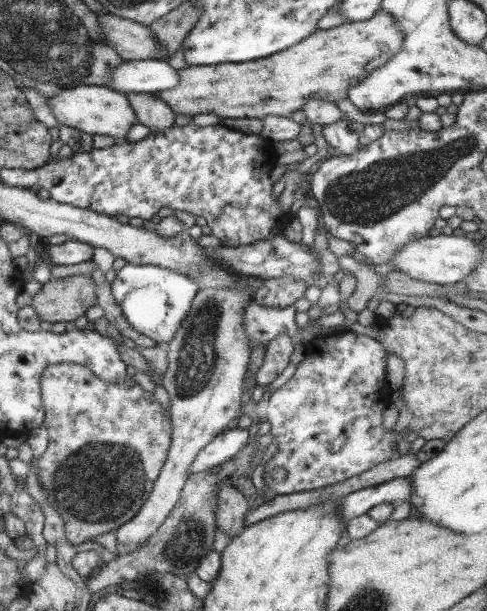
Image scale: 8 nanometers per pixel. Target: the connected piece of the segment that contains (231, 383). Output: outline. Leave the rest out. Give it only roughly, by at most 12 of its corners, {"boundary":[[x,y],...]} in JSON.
{"boundary":[[250,288],[198,290],[160,383],[170,448],[146,502],[116,528],[140,548],[196,455],[240,415]]}

